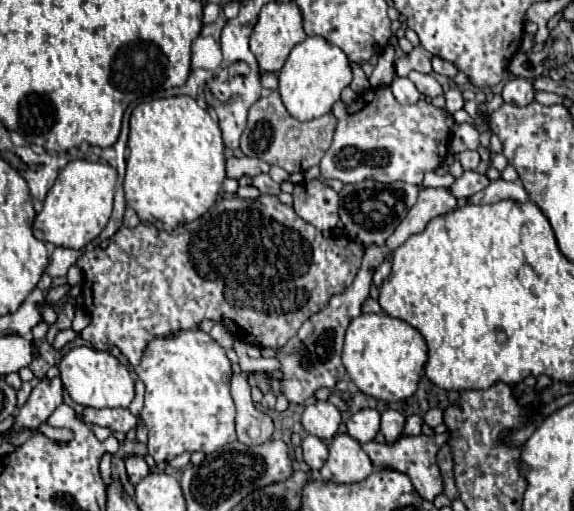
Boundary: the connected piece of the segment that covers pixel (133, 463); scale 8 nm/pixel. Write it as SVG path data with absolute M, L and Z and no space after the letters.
M132 456L132 458L126 458L126 474L128 474L128 480L132 484L138 484L144 476L150 474L150 468L148 464L140 458L140 456Z

